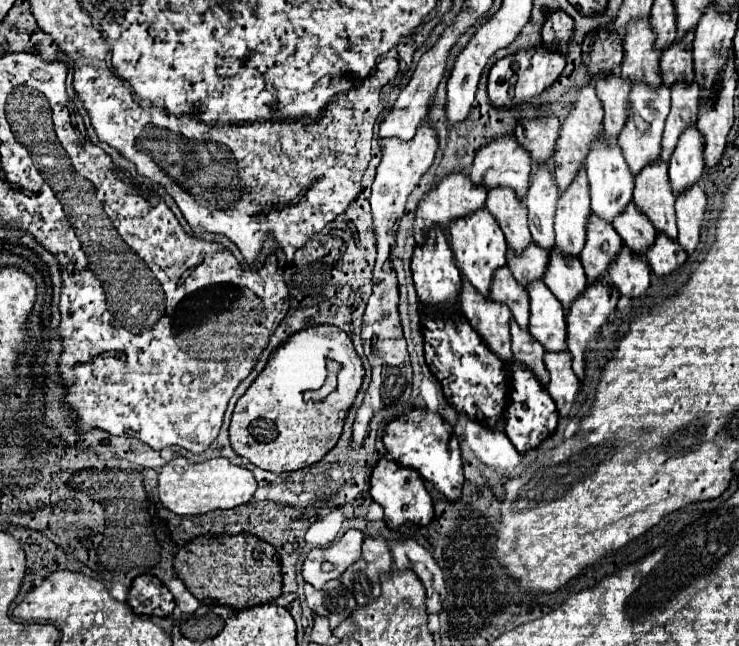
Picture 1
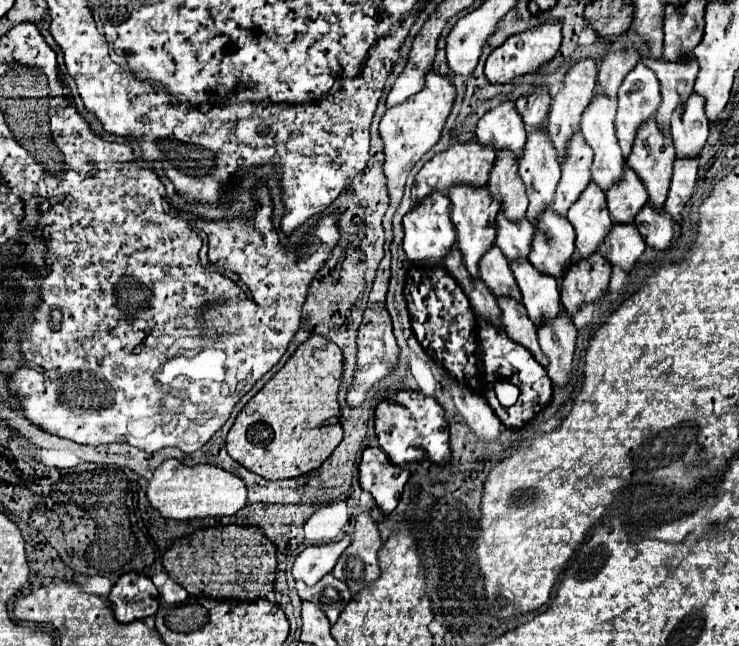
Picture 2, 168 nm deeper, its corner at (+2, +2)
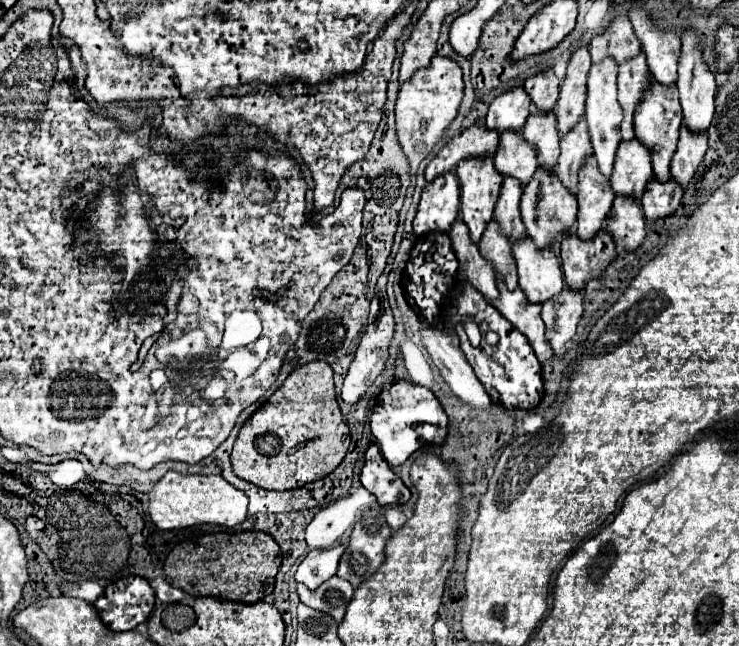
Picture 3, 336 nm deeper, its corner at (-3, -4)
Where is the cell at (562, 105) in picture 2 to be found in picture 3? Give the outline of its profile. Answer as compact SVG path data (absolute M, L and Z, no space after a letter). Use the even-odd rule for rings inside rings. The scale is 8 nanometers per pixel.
M582 45L576 49L568 61L566 79L562 81L560 97L556 103L556 119L558 119L558 131L564 135L578 123L578 119L584 117L584 101L586 101L586 77L590 71L590 53L588 47Z

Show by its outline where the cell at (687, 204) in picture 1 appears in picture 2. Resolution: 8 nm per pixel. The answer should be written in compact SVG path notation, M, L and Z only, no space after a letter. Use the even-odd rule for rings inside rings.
M675 161L671 189L663 209L677 223L681 223L681 213L693 195L695 179L697 179L697 161Z

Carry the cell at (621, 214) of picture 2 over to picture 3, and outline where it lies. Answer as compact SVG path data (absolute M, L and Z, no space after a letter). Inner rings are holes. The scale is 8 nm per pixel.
M638 139L620 141L614 159L614 169L610 175L614 193L632 195L634 199L640 199L642 191L646 191L648 179L652 179L650 151Z

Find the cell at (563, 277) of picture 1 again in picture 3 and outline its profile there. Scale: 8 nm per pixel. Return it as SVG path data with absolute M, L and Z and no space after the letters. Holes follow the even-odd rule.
M538 167L534 177L526 183L520 211L522 211L522 221L526 223L528 235L534 239L538 249L544 249L550 245L558 245L562 233L574 233L578 201L576 201L576 195L562 185L560 177L554 171L546 171L544 167Z

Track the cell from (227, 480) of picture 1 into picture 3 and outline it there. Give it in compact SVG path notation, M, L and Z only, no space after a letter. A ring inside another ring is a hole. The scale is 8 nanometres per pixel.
M168 471L152 489L148 513L152 523L162 529L186 529L200 523L216 523L234 527L246 519L248 499L220 475L184 475Z

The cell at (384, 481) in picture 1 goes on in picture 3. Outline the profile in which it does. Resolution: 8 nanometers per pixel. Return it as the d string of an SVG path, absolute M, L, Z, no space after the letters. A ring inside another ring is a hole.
M370 445L364 455L364 467L360 471L362 485L378 499L380 505L402 505L410 499L408 487L390 469L382 457L378 445Z

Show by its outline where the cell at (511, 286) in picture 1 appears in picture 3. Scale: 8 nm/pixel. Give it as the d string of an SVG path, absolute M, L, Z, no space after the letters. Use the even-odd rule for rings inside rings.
M492 219L486 227L486 231L482 233L482 239L478 243L480 253L494 265L494 269L504 277L506 285L510 289L514 289L518 283L518 275L516 275L516 263L514 263L514 255L512 255L512 247L510 241L506 239L506 235L500 231L500 225L496 223L496 219Z

